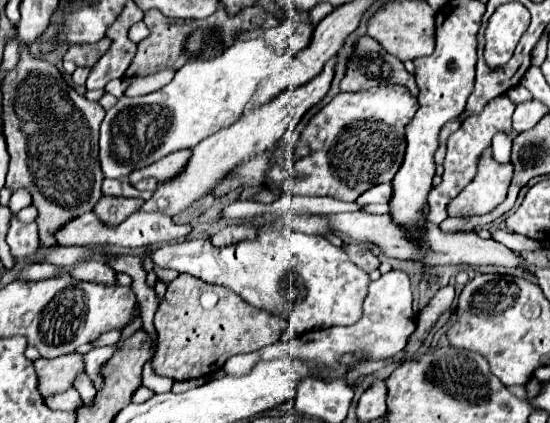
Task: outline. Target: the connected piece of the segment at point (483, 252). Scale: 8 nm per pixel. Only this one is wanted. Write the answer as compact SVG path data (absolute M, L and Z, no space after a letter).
M426 221L424 229L426 229L426 239L432 247L432 251L426 257L422 257L422 261L428 265L460 265L460 263L466 263L466 265L502 265L502 267L516 267L516 269L528 271L526 263L520 261L520 257L512 249L508 249L506 245L502 245L494 239L480 239L476 233L444 233L438 229L438 225L432 225L430 221Z

